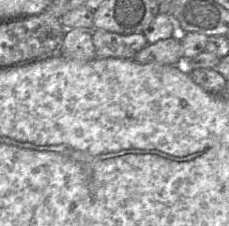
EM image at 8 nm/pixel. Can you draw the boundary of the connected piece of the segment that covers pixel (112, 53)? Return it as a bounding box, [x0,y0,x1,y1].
[92,29,148,59]

